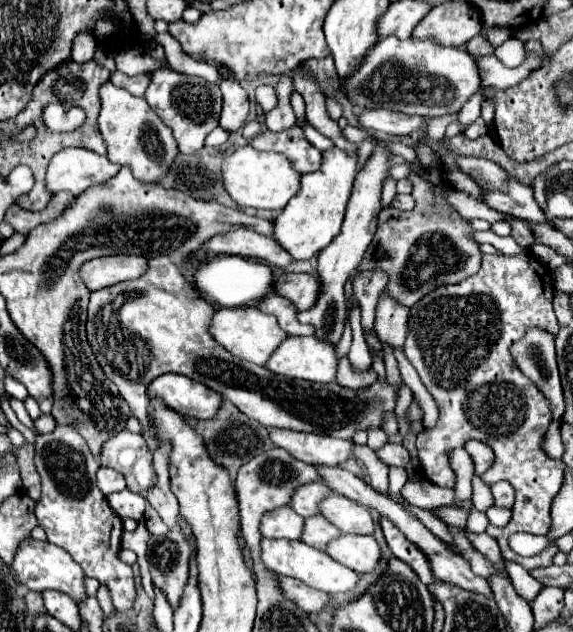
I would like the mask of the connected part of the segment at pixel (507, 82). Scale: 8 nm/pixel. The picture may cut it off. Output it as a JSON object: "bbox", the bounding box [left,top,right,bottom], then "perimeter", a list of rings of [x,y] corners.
{"bbox":[476,52,542,100],"perimeter":[[[528,52],[526,60],[518,66],[518,68],[506,68],[504,64],[500,64],[498,58],[494,56],[480,56],[476,58],[478,62],[478,74],[480,74],[480,88],[476,92],[476,100],[484,100],[484,92],[490,88],[510,88],[516,86],[520,80],[524,80],[532,70],[536,70],[538,66],[542,66],[542,56]]]}

